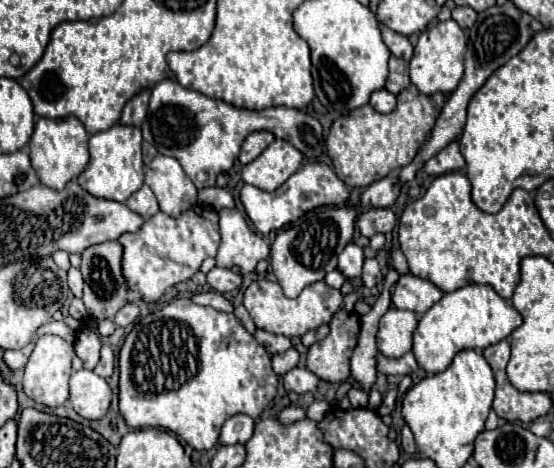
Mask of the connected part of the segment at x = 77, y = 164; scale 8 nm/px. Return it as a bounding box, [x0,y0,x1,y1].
[28,116,90,190]

